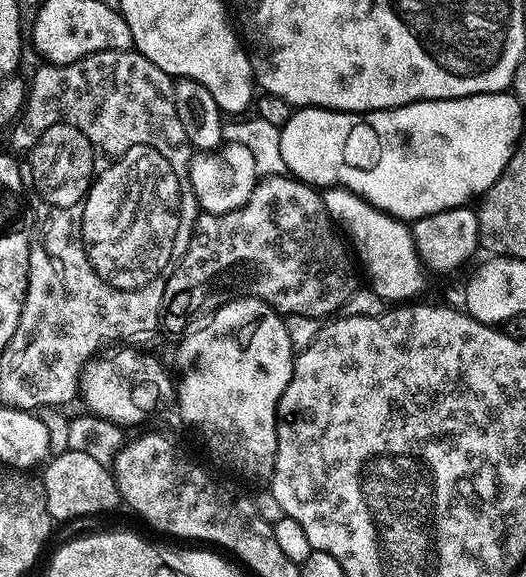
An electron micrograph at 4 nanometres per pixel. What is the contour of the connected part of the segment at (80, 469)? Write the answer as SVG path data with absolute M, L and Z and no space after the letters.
M72 451L51 456L45 462L46 474L40 480L40 488L46 496L46 506L55 522L70 521L73 517L90 517L93 513L106 513L120 505L118 488L113 472L107 466L96 463L84 455L84 451Z

